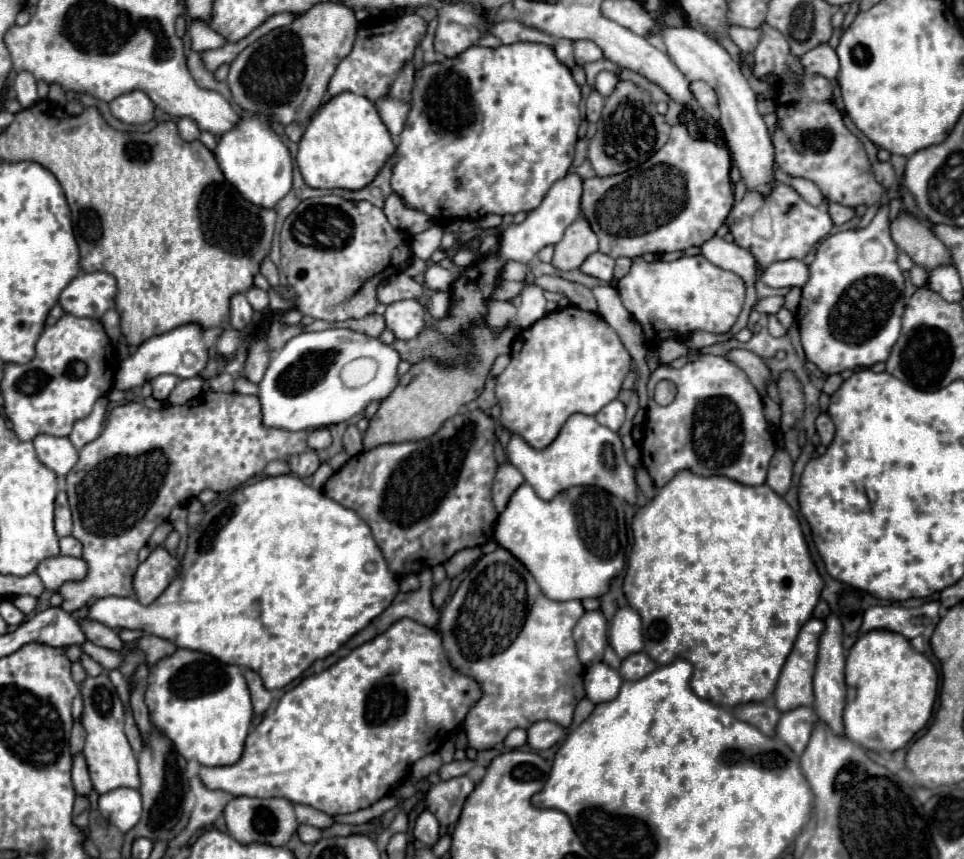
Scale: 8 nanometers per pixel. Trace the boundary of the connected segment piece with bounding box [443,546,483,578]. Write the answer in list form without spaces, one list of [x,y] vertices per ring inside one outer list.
[[[479,546],[459,550],[457,554],[453,554],[453,556],[443,564],[443,566],[445,566],[445,570],[447,570],[447,576],[449,576],[449,578],[453,578],[453,576],[461,574],[461,572],[463,572],[469,564],[473,564],[481,554],[483,554],[483,552],[481,552],[481,548],[479,548]]]

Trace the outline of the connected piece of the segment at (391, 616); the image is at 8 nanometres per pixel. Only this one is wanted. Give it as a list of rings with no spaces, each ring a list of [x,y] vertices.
[[[423,570],[419,574],[419,582],[421,586],[413,592],[399,592],[393,600],[393,604],[379,616],[379,620],[373,620],[363,634],[359,632],[353,640],[349,640],[349,648],[355,648],[367,640],[371,640],[373,636],[385,632],[391,624],[395,624],[401,618],[411,618],[417,620],[419,624],[425,626],[435,626],[439,622],[439,608],[433,606],[431,600],[431,590],[433,590],[433,580],[431,580],[431,570]]]

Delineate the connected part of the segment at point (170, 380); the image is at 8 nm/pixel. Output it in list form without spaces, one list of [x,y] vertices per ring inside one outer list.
[[[161,374],[155,380],[151,380],[153,386],[153,398],[157,400],[167,400],[167,396],[171,394],[171,390],[177,386],[179,378],[173,374]]]

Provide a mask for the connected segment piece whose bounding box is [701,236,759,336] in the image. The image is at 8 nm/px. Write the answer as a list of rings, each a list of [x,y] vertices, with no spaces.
[[[713,236],[713,240],[707,240],[703,246],[701,246],[701,254],[713,262],[715,266],[723,268],[723,270],[731,270],[735,272],[737,276],[743,278],[745,282],[745,288],[747,288],[747,300],[743,304],[743,310],[735,322],[735,326],[731,328],[731,336],[735,336],[739,330],[743,330],[747,326],[747,320],[749,320],[749,314],[753,310],[753,306],[757,304],[757,294],[755,294],[755,280],[757,280],[757,262],[755,262],[755,256],[747,250],[747,248],[741,248],[733,242],[727,242],[719,236]]]

